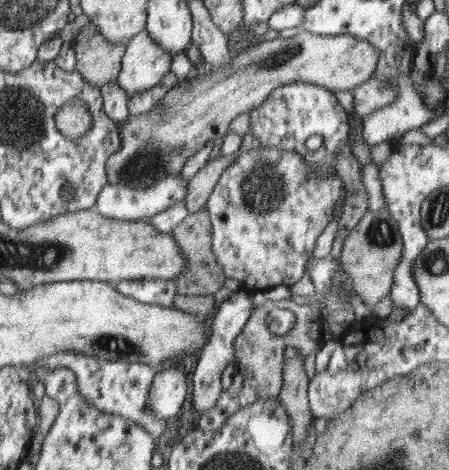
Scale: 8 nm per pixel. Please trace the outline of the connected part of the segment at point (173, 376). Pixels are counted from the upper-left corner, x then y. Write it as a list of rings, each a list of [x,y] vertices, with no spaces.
[[[172,362],[175,363],[173,366],[168,366],[155,377],[151,392],[148,392],[148,407],[156,417],[174,418],[188,396],[188,372],[177,362]]]

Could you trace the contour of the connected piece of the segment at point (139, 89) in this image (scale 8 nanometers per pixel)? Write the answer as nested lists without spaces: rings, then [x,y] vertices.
[[[140,32],[125,48],[122,70],[116,81],[120,88],[126,90],[130,99],[134,94],[142,94],[163,80],[170,70],[172,52],[154,44],[146,32]]]

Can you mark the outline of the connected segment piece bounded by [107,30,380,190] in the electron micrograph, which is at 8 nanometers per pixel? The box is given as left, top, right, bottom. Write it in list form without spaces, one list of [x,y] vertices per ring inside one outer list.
[[[301,30],[296,36],[292,38],[276,38],[273,40],[264,40],[255,46],[250,46],[247,48],[239,49],[232,54],[232,60],[226,68],[208,69],[205,72],[201,72],[195,78],[186,78],[180,81],[180,84],[176,84],[174,88],[164,94],[164,98],[156,104],[156,107],[152,108],[151,112],[146,112],[146,114],[138,114],[138,116],[129,113],[128,118],[124,124],[118,126],[119,132],[122,133],[122,146],[120,150],[116,151],[114,154],[110,155],[107,160],[107,178],[110,184],[121,184],[130,185],[130,187],[144,188],[146,186],[152,185],[152,183],[158,183],[160,178],[164,178],[172,173],[182,172],[182,168],[190,156],[194,156],[201,148],[207,146],[207,142],[210,140],[216,140],[216,138],[221,138],[226,136],[228,132],[228,124],[235,119],[236,116],[242,113],[249,113],[251,109],[256,108],[261,102],[266,100],[266,97],[279,86],[284,84],[290,84],[292,82],[306,82],[314,85],[318,85],[327,88],[329,91],[352,91],[356,87],[360,86],[366,80],[372,78],[374,70],[376,69],[376,64],[378,62],[378,56],[380,56],[380,51],[376,47],[372,47],[372,43],[368,39],[358,39],[354,36],[348,34],[340,34],[334,36],[328,35],[318,35],[311,34],[310,32]]]

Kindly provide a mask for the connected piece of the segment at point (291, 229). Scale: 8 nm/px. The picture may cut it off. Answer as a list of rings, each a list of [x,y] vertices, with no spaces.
[[[258,146],[256,150],[239,153],[220,175],[205,206],[213,226],[214,252],[226,277],[236,279],[243,290],[251,293],[280,286],[296,290],[297,282],[306,272],[307,262],[313,256],[318,238],[334,217],[336,201],[342,199],[342,204],[345,204],[346,195],[346,184],[336,171],[328,178],[322,178],[316,174],[312,164],[292,150]]]

